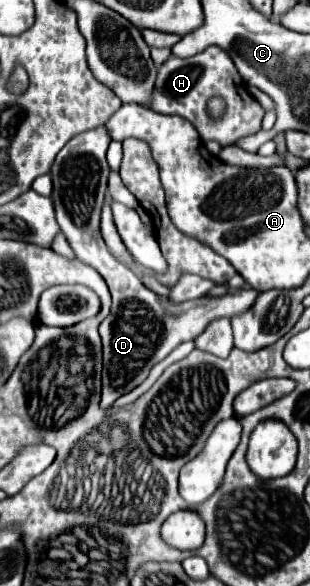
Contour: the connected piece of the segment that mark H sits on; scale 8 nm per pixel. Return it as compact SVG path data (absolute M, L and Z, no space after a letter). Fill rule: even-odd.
M211 45L205 51L187 59L179 59L171 55L159 67L155 89L157 93L153 91L153 103L151 103L153 111L165 115L179 115L191 121L203 141L217 141L221 147L225 147L235 143L239 137L253 135L261 129L261 119L265 115L265 109L249 93L243 77L239 75L227 51L223 51L217 45ZM213 95L223 97L227 103L227 113L223 115L223 119L217 121L209 119L209 115L205 113L205 103Z

